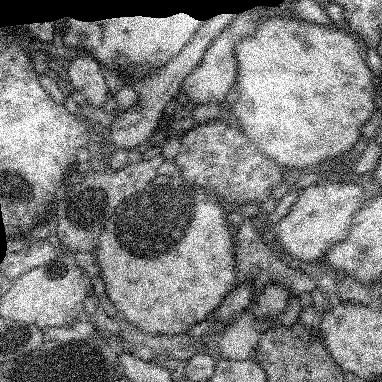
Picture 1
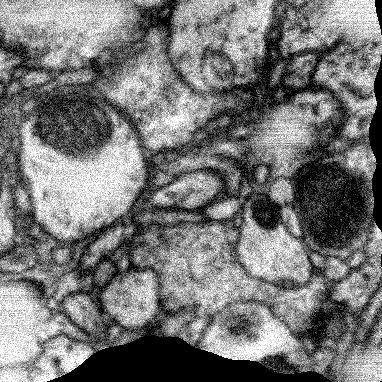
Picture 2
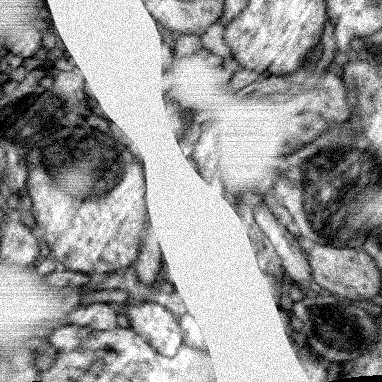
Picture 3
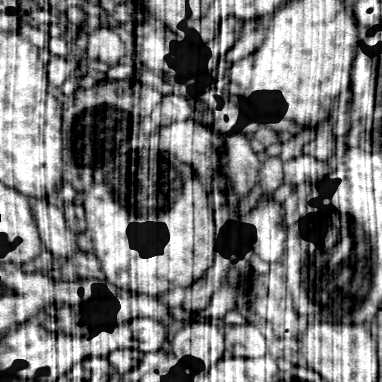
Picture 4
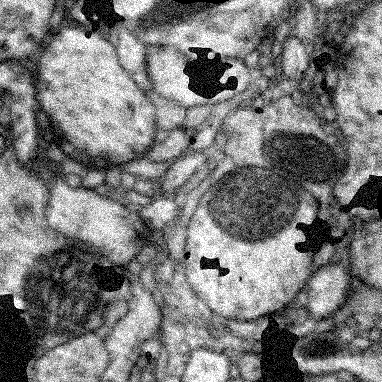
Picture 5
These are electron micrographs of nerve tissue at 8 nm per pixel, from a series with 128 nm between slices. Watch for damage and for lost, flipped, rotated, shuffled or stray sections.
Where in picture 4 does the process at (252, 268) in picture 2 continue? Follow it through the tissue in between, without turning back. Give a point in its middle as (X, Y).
(347, 359)

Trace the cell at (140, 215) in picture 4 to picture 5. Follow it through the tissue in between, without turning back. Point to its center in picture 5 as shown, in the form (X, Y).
(248, 248)

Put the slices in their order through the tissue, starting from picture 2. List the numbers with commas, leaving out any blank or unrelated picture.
2, 1, 5, 3, 4

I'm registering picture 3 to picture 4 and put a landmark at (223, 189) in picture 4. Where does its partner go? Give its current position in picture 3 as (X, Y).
(193, 148)

